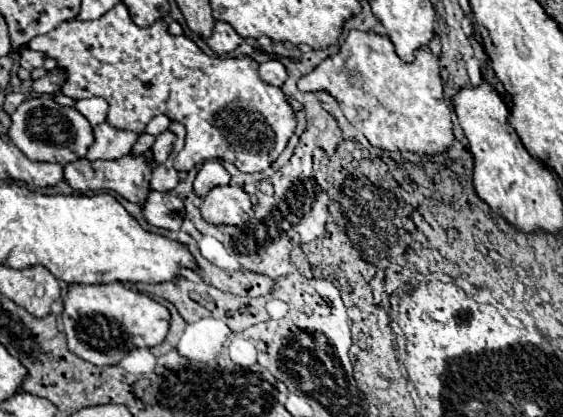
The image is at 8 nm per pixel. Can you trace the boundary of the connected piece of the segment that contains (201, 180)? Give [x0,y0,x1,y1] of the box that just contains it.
[193,161,231,197]

